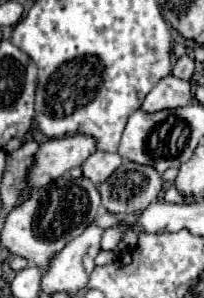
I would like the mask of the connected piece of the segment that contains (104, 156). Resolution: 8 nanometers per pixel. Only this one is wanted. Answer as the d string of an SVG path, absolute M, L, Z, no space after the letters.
M95 151L83 161L83 175L89 177L93 183L103 183L117 167L121 165L119 153L107 153L107 151Z

